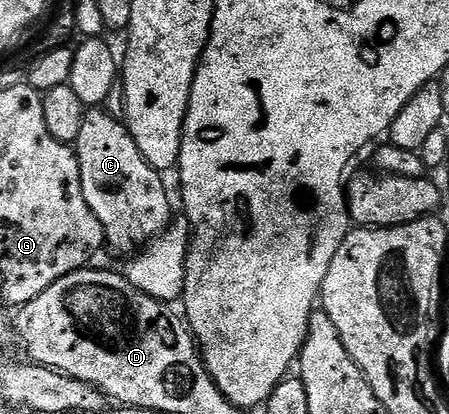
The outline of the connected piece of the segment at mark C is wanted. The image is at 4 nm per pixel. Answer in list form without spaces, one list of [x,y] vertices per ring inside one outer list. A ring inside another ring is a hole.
[[[104,109],[89,110],[82,121],[74,150],[80,162],[86,205],[90,205],[94,217],[98,217],[109,248],[132,253],[163,235],[174,218],[172,203],[164,188],[165,176],[145,161],[121,120],[108,115]]]

